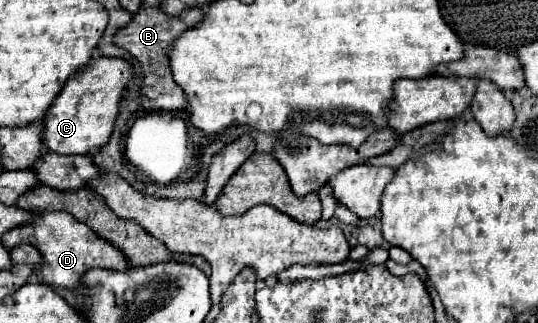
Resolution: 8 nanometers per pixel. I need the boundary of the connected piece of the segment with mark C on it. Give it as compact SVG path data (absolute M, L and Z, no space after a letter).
M93 57L89 63L67 79L61 93L43 117L41 141L49 151L59 155L87 155L89 149L101 149L113 131L117 107L125 85L133 77L133 69L127 61L115 57Z

